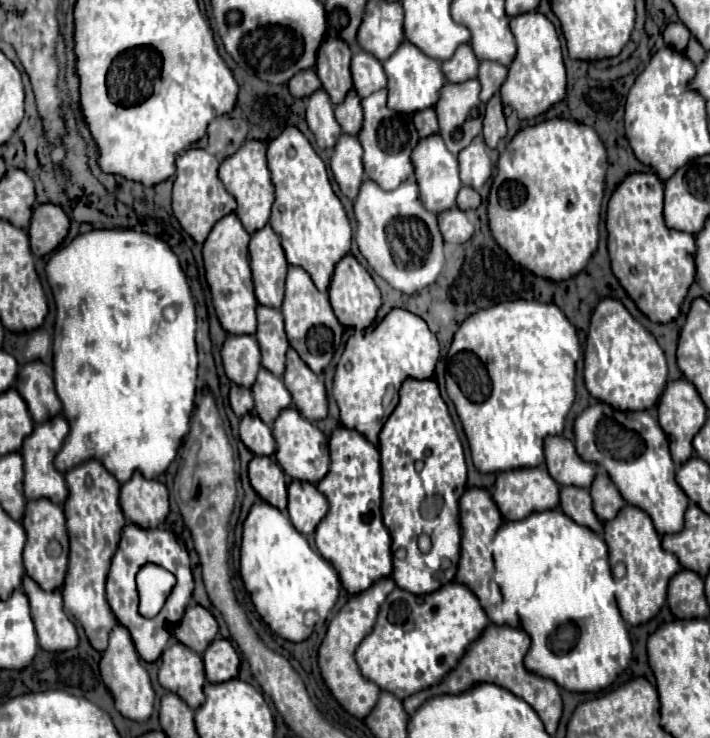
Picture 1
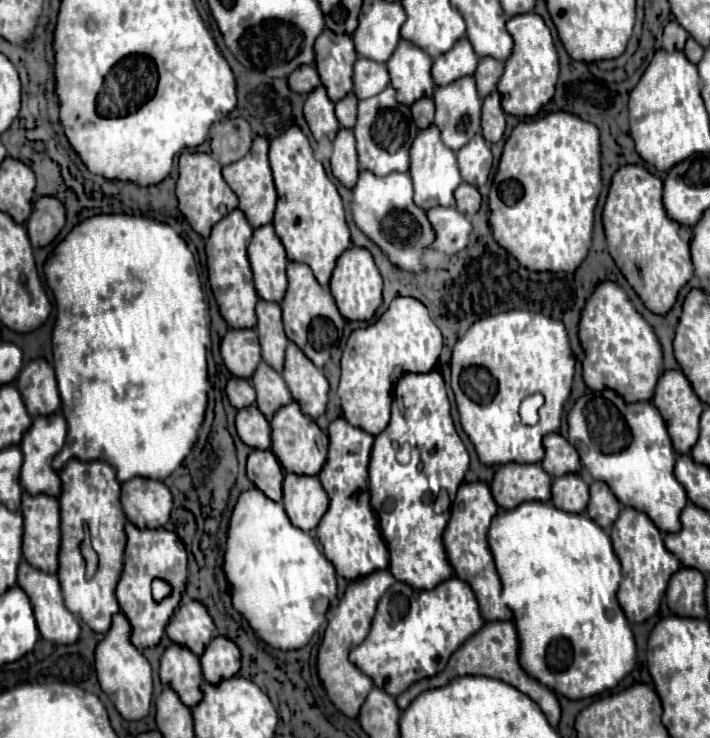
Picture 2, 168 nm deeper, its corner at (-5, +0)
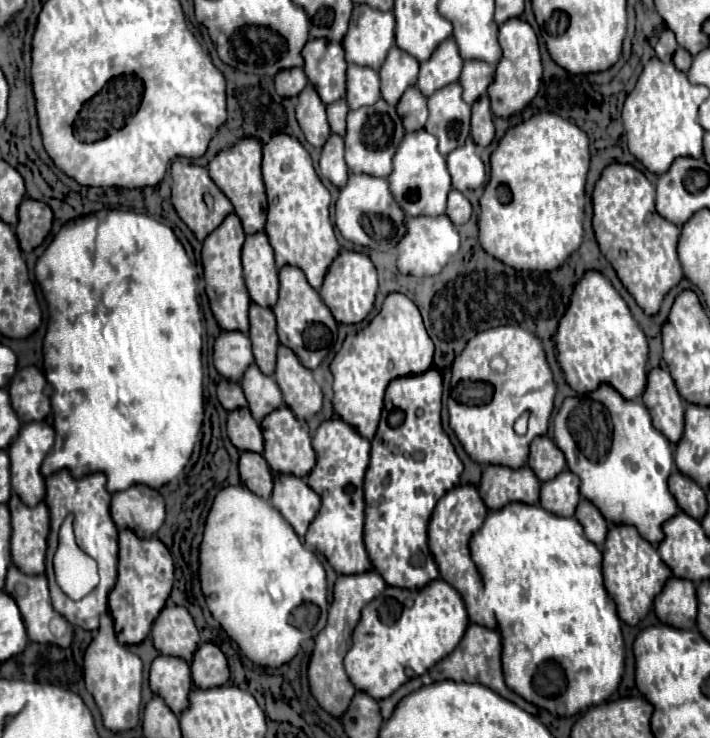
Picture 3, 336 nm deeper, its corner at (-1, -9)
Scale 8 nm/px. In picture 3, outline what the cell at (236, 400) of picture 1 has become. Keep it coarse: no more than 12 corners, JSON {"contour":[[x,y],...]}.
{"contour":[[221,379],[217,385],[219,403],[233,411],[245,407],[239,383]]}

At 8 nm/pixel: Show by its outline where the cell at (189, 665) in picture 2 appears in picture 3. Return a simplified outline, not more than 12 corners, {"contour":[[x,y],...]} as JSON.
{"contour":[[179,657],[151,663],[149,687],[181,715],[189,707],[191,671]]}

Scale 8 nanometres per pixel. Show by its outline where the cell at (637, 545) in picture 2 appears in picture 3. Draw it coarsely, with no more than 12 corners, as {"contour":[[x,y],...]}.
{"contour":[[613,525],[603,575],[619,619],[637,625],[675,577],[631,525]]}

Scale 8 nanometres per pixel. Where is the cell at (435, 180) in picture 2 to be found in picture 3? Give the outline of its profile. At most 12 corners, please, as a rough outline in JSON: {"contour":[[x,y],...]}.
{"contour":[[405,133],[387,181],[405,215],[443,215],[451,177],[437,137]]}

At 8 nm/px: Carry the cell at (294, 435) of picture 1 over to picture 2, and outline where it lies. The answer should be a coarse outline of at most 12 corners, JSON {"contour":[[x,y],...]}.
{"contour":[[297,402],[271,420],[285,472],[317,476],[329,438]]}

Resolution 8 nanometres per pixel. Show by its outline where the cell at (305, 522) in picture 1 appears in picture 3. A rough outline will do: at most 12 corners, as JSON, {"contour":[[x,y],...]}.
{"contour":[[275,475],[271,503],[303,539],[319,495],[295,475]]}

